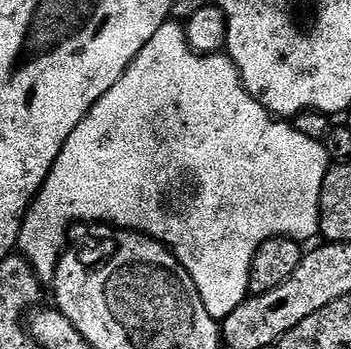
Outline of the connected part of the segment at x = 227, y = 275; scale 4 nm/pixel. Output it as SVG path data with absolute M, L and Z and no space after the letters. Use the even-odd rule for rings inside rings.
M169 21L162 25L162 29L158 29L158 33L154 33L154 37L150 37L150 41L146 41L146 45L142 45L142 53L134 57L126 73L122 73L122 77L114 81L112 88L107 93L102 93L94 109L90 109L90 113L82 117L78 129L74 129L74 133L70 133L70 137L66 140L66 145L62 145L62 153L58 153L58 161L54 161L42 189L36 194L27 215L24 216L24 223L20 227L18 251L35 269L36 276L41 281L52 281L56 278L60 252L64 249L72 224L106 223L113 227L122 227L125 231L138 231L141 235L148 235L159 243L163 243L172 252L172 256L190 273L198 289L198 297L202 297L202 305L206 305L206 313L210 313L210 317L218 321L223 321L226 317L230 317L230 313L234 313L234 309L238 309L238 305L242 305L242 301L249 296L250 265L254 261L254 253L260 246L274 237L305 241L304 239L317 238L320 235L320 194L322 181L326 177L329 166L328 151L323 142L310 141L310 137L302 137L302 133L298 133L298 129L291 122L281 121L277 116L271 115L261 103L254 101L254 97L250 97L234 61L228 54L199 55L197 51L190 49L186 41L184 23ZM187 171L189 177L196 182L188 207L164 207L164 198L175 193L176 186L183 181Z

